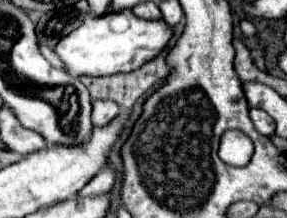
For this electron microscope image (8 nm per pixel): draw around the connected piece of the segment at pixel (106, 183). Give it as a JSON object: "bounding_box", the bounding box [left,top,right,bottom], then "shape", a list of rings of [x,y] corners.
{"bounding_box":[76,168,116,198],"shape":[[[104,168],[104,170],[100,170],[76,196],[80,196],[80,198],[82,198],[82,196],[98,196],[100,192],[106,192],[106,190],[112,188],[114,178],[116,178],[114,170],[112,170],[112,168]]]}

